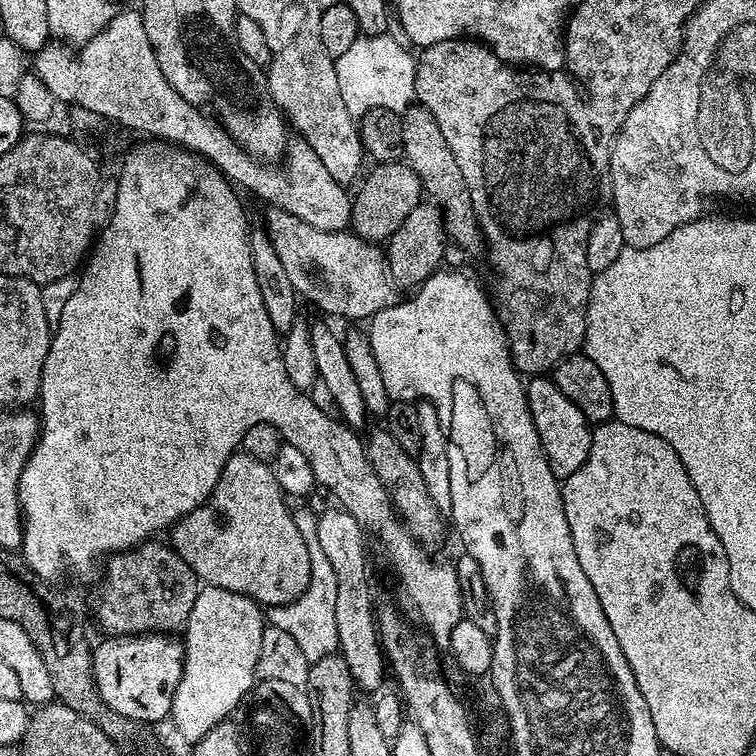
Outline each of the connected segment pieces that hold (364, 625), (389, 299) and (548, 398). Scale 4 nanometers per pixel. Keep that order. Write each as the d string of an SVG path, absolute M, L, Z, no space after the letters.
M333 508L317 517L316 537L334 569L337 579L337 601L334 606L335 626L338 629L339 651L347 664L353 683L360 689L374 690L382 682L384 658L379 644L378 626L372 610L372 594L366 572L363 528L354 517L340 508Z
M269 207L267 211L269 240L297 297L304 299L305 296L326 315L341 316L344 320L367 321L384 308L398 303L397 289L388 275L385 253L381 249L379 252L375 243L363 240L348 230L318 230L280 208Z
M547 375L531 377L527 381L526 391L528 409L540 439L540 449L544 452L550 470L558 478L574 474L574 470L585 464L590 454L592 428L589 420L584 417L582 410L578 410L578 406L574 406L574 402L570 402L570 398L566 398L566 394L562 394L555 379Z

